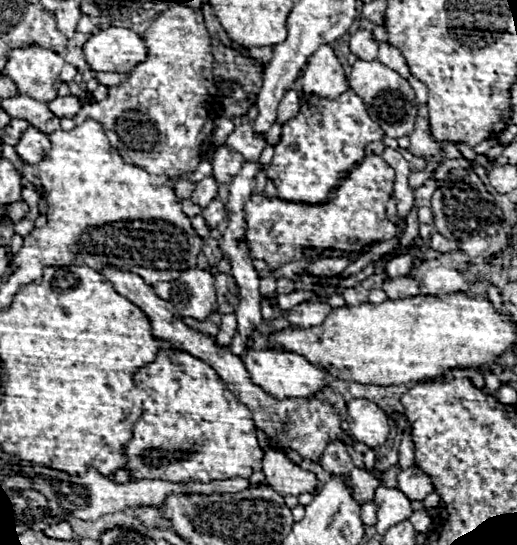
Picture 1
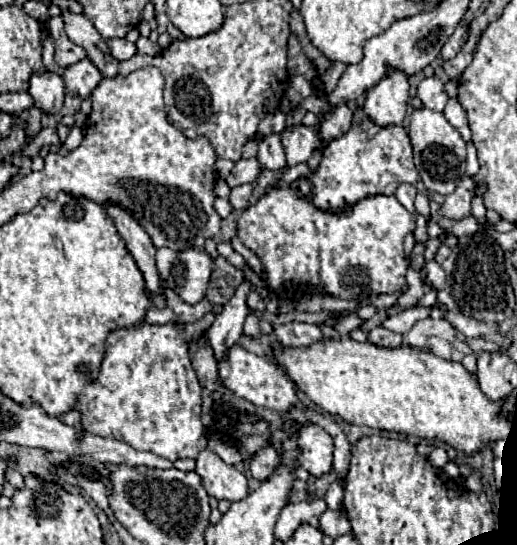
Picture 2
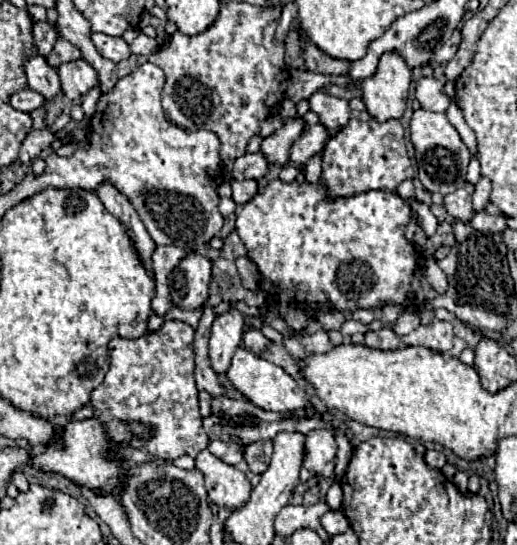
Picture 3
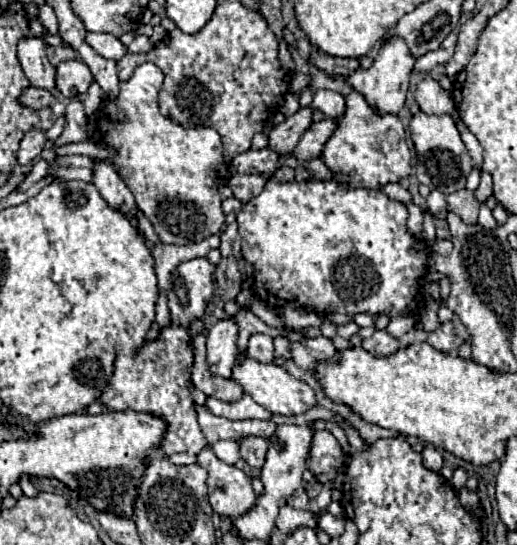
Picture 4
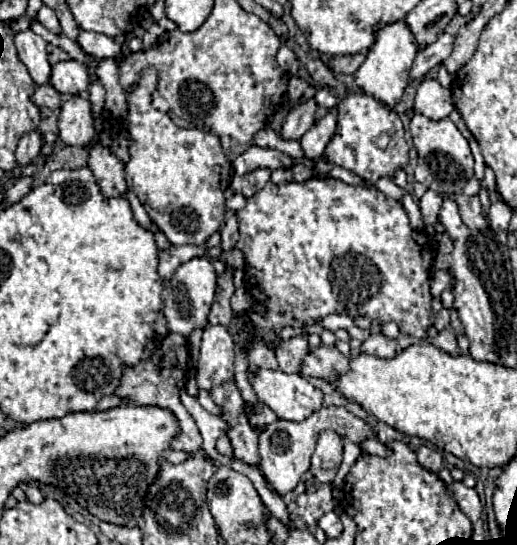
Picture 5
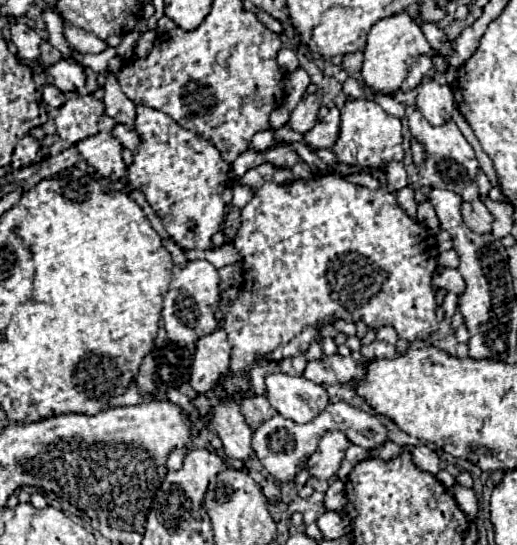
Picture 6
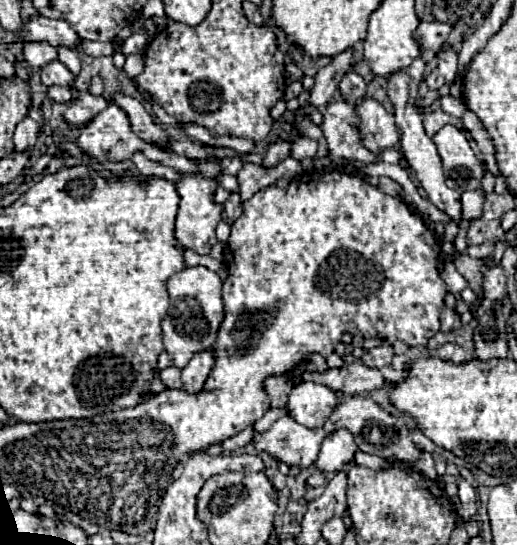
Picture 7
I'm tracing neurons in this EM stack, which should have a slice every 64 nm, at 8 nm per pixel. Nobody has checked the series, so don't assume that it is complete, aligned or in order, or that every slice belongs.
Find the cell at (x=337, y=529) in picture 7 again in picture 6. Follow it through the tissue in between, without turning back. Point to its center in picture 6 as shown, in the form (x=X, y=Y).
(x=332, y=527)

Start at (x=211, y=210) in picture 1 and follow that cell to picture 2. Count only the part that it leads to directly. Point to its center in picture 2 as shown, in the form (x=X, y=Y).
(x=240, y=196)

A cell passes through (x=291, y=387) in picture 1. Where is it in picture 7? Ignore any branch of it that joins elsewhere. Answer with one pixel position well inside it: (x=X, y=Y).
(x=311, y=404)

